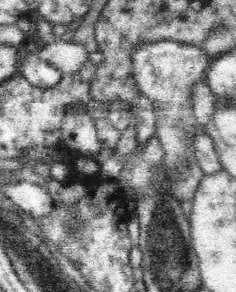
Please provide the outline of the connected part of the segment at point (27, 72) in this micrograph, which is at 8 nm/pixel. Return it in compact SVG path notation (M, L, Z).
M33 52L26 53L26 56L18 61L16 71L32 85L41 88L51 88L64 77L64 73L60 69L40 59L40 56Z

